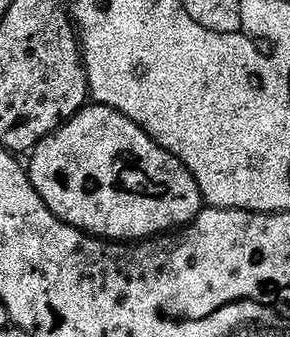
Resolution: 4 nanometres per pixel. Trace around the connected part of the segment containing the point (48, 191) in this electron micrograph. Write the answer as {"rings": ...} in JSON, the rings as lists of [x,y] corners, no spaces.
{"rings":[[[86,104],[71,120],[44,137],[31,150],[30,157],[30,182],[49,210],[63,223],[110,243],[140,243],[180,230],[194,221],[203,208],[203,198],[191,171],[175,155],[160,149],[131,119],[106,105]]]}

